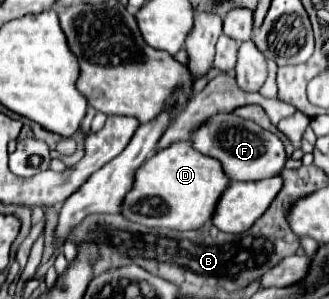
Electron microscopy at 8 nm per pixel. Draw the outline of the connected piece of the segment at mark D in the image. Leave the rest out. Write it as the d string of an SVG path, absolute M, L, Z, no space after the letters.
M193 140L175 142L173 146L147 158L135 174L135 186L123 202L123 216L131 222L141 222L149 228L169 228L169 230L197 230L209 224L221 194L229 186L229 176L225 174L217 158L209 158L193 148Z

